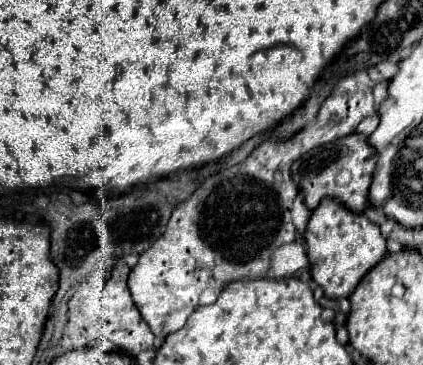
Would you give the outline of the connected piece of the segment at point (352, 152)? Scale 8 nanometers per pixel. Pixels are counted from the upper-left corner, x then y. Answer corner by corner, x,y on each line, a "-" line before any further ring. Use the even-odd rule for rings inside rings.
349,134
327,146
313,148
293,164
291,172
301,194
305,196
305,204
309,210
315,210
323,196
329,196
329,198
337,198
353,212
363,212
367,206
367,194
373,180
375,164
377,164
377,152
367,142
367,136
-
345,172
347,172
347,178
345,178

